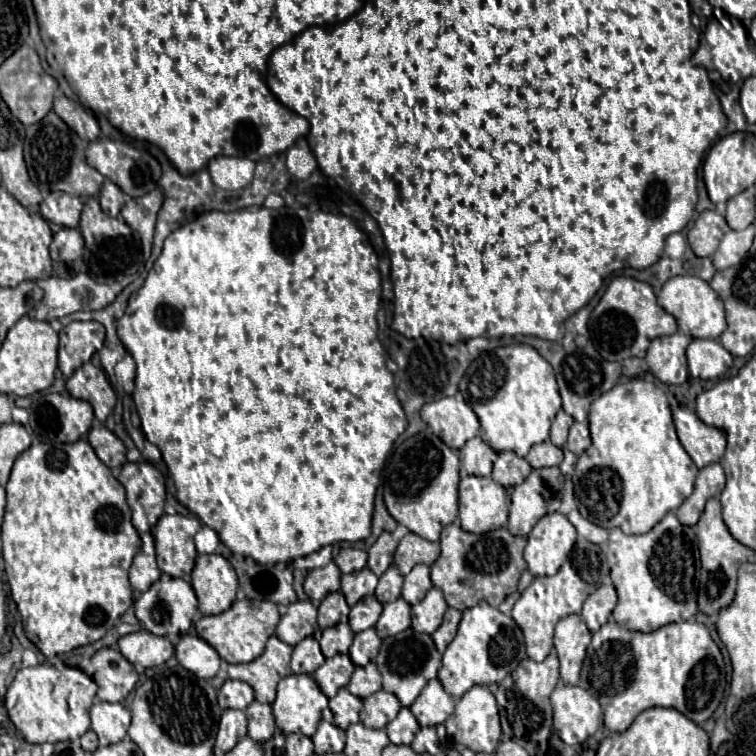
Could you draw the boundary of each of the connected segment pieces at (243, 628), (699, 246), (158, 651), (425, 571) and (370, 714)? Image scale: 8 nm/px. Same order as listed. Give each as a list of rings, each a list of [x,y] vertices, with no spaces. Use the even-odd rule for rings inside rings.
[[[243,599],[235,601],[231,609],[225,613],[203,615],[194,627],[197,635],[205,639],[227,663],[249,663],[263,653],[267,639],[275,633],[277,623],[279,623],[279,611],[275,603],[261,599]]]
[[[703,211],[687,233],[689,245],[697,257],[711,257],[727,231],[725,217],[717,211]]]
[[[145,629],[119,639],[119,649],[127,661],[141,667],[157,667],[173,657],[173,645],[167,637],[153,635]]]
[[[415,565],[409,575],[405,575],[405,585],[403,585],[403,599],[409,605],[417,605],[425,593],[433,587],[429,579],[429,567],[427,565]]]
[[[377,691],[367,699],[363,699],[361,723],[371,729],[383,729],[389,721],[397,717],[399,709],[401,709],[401,703],[393,693]]]

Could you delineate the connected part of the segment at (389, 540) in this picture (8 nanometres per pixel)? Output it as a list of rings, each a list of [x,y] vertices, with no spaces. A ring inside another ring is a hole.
[[[381,533],[379,539],[371,545],[369,549],[369,559],[367,567],[375,573],[381,575],[391,563],[393,563],[393,553],[397,549],[397,541],[391,537],[391,533]]]

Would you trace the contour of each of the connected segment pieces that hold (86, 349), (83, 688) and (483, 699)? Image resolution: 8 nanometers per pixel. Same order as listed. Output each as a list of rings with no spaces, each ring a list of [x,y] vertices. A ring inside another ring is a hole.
[[[73,321],[59,331],[59,369],[71,377],[101,347],[103,325],[97,321]],[[97,335],[97,337],[95,337]]]
[[[47,663],[21,667],[7,689],[7,711],[29,743],[77,741],[91,725],[89,709],[93,705],[95,691],[95,681],[75,667],[65,667],[63,671]]]
[[[487,685],[471,687],[457,701],[453,719],[448,719],[444,725],[448,738],[454,743],[461,743],[461,745],[469,747],[473,753],[493,753],[499,745],[499,739],[501,739],[501,725],[499,725],[495,695],[489,691]]]

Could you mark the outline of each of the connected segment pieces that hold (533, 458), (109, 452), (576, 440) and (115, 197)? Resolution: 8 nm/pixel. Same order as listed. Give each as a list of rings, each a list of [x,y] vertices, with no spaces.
[[[543,441],[539,445],[533,445],[525,459],[533,469],[555,467],[555,465],[559,465],[563,461],[563,451],[557,445],[553,445],[551,441]]]
[[[93,427],[87,435],[91,447],[95,449],[97,457],[109,467],[109,469],[115,469],[115,467],[121,467],[127,459],[125,459],[125,445],[123,441],[113,433],[109,431],[107,427]]]
[[[573,423],[573,425],[571,425],[571,429],[569,429],[569,439],[567,439],[567,449],[573,451],[575,455],[581,455],[581,453],[589,447],[589,439],[585,439],[575,425],[581,425],[581,423]]]
[[[109,179],[103,183],[103,189],[99,193],[99,203],[101,203],[101,209],[109,215],[109,217],[117,217],[123,203],[125,203],[125,193],[115,185],[111,183]]]

